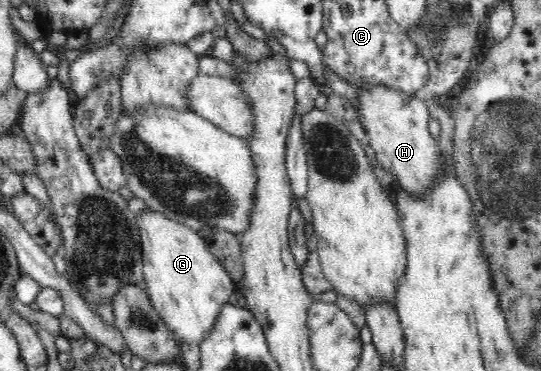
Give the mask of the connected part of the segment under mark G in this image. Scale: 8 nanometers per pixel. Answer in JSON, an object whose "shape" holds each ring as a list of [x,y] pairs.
{"shape":[[[152,209],[138,216],[143,257],[143,287],[156,314],[167,323],[179,343],[200,344],[212,330],[221,307],[235,292],[235,283],[207,247],[205,237],[175,219]]]}

